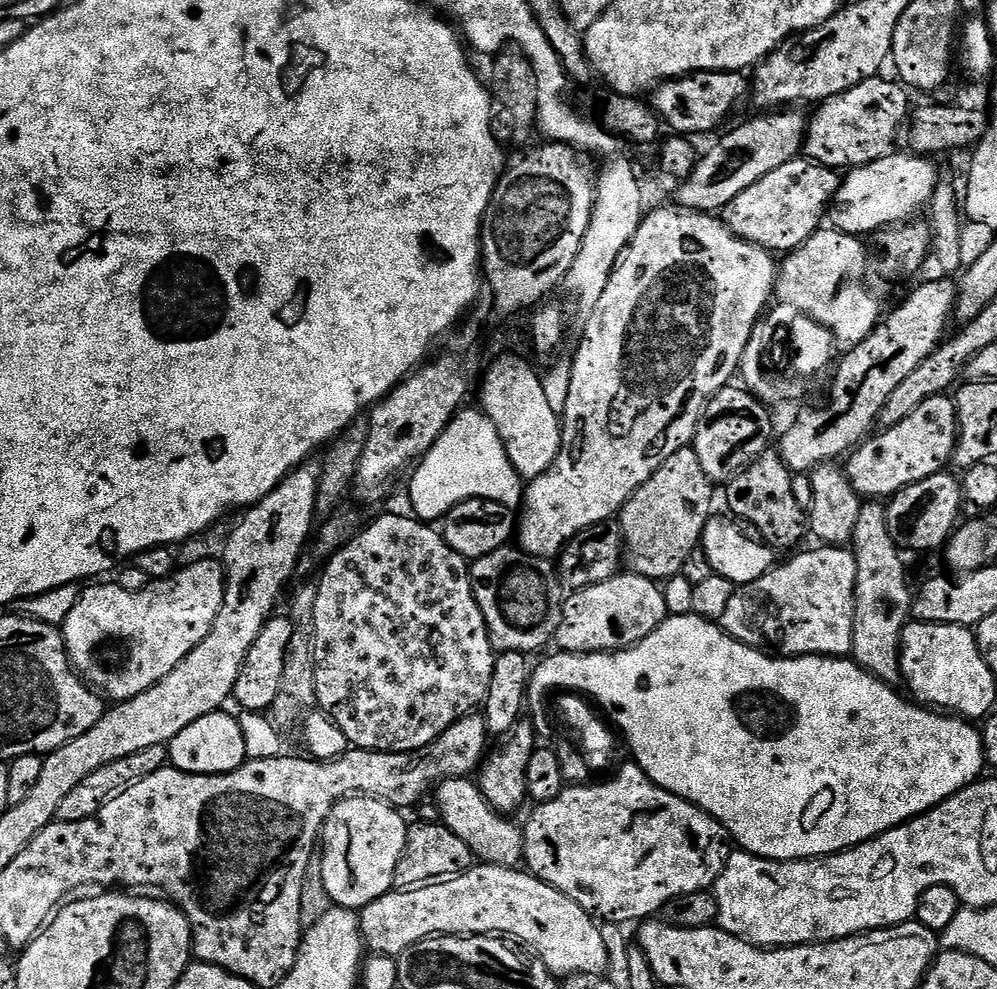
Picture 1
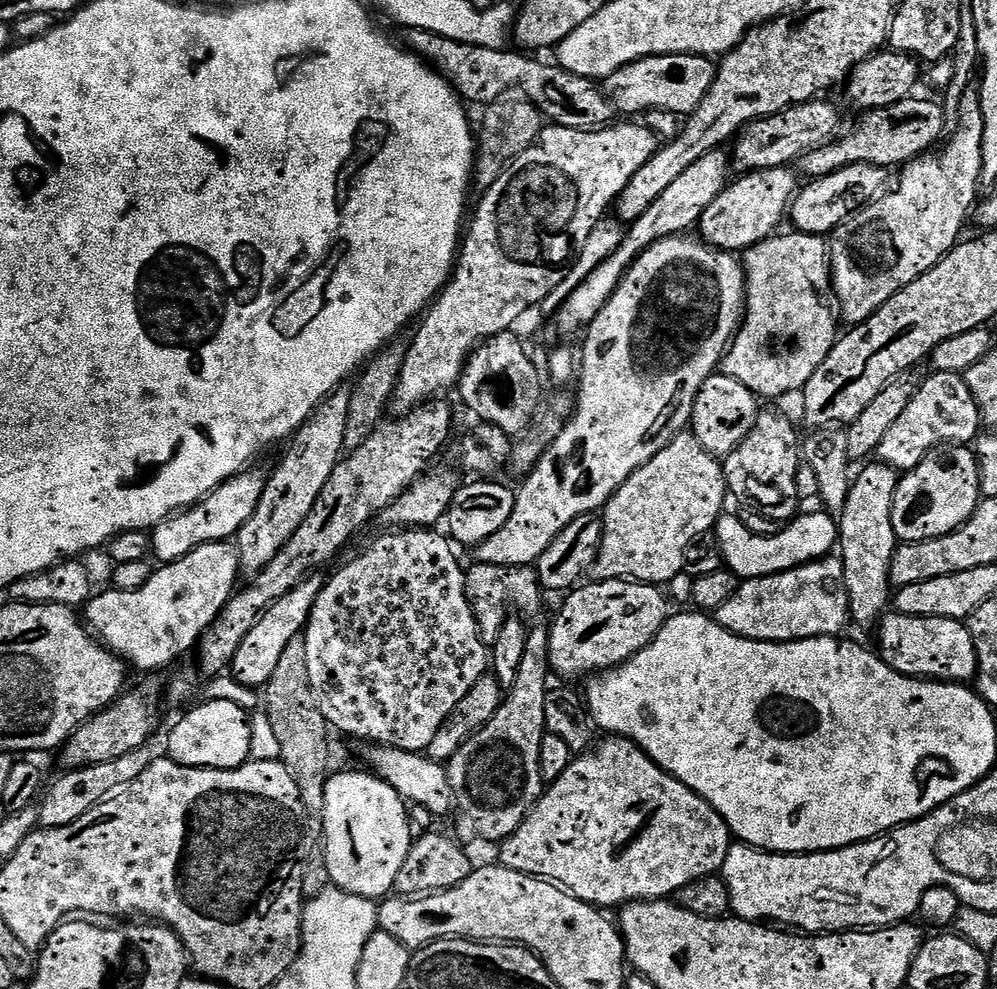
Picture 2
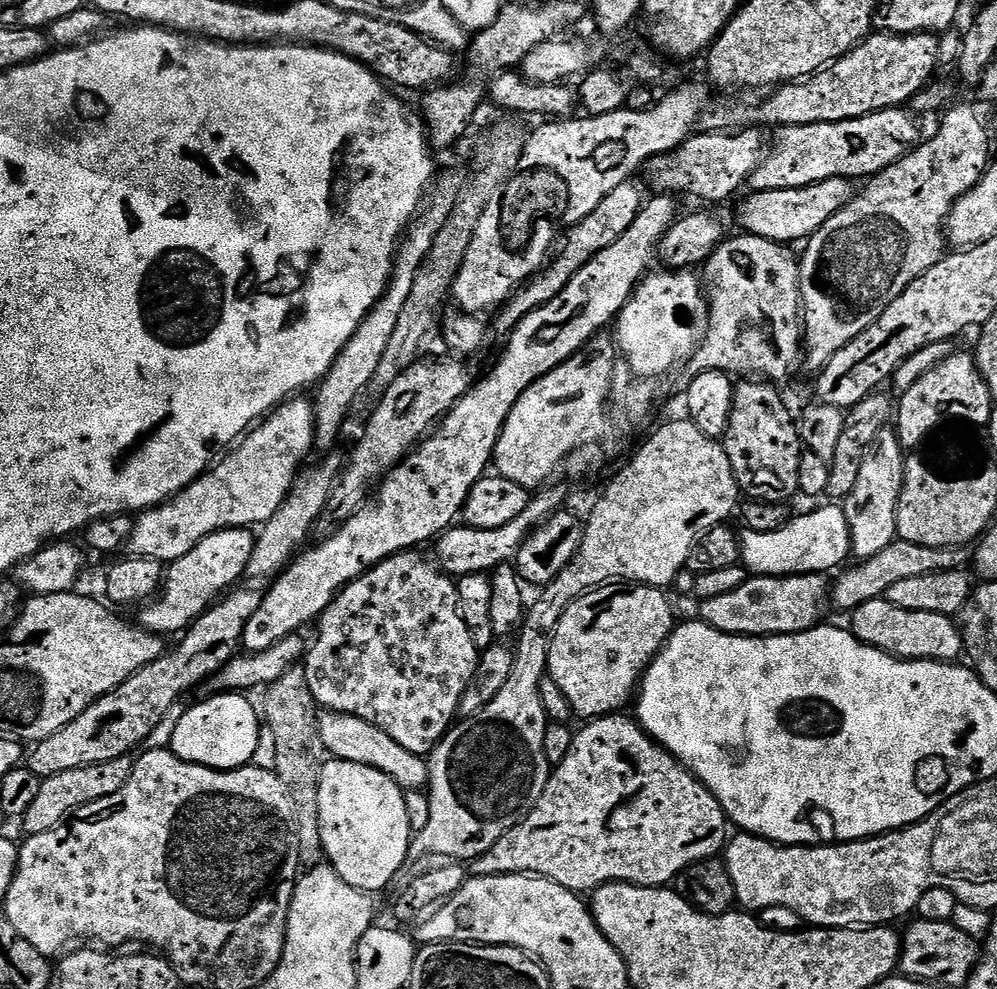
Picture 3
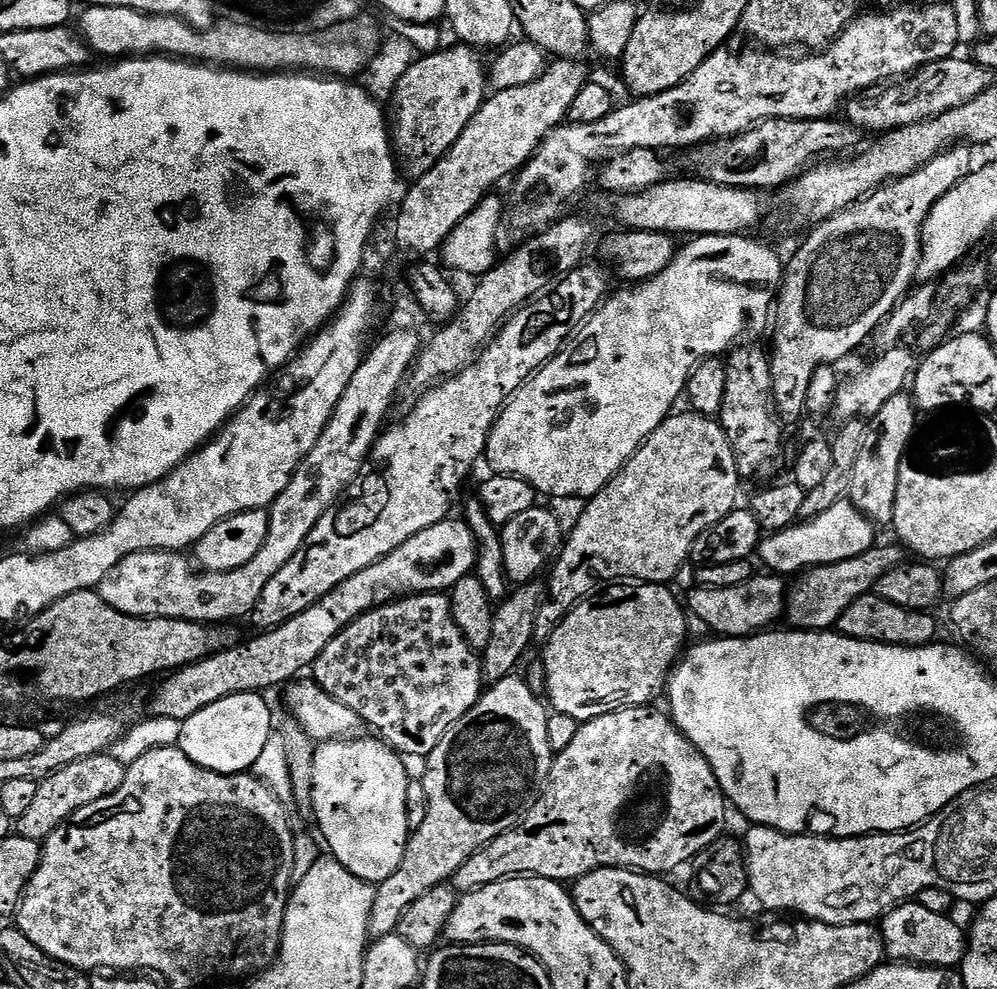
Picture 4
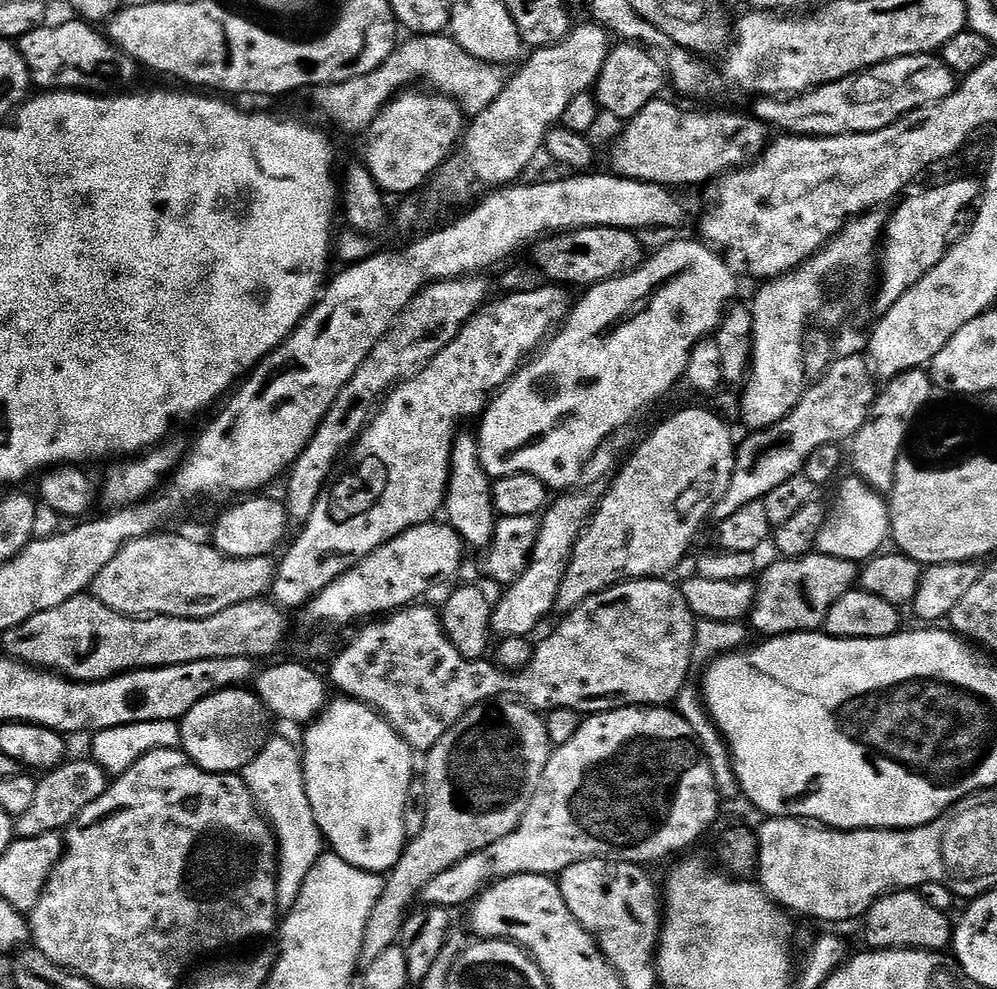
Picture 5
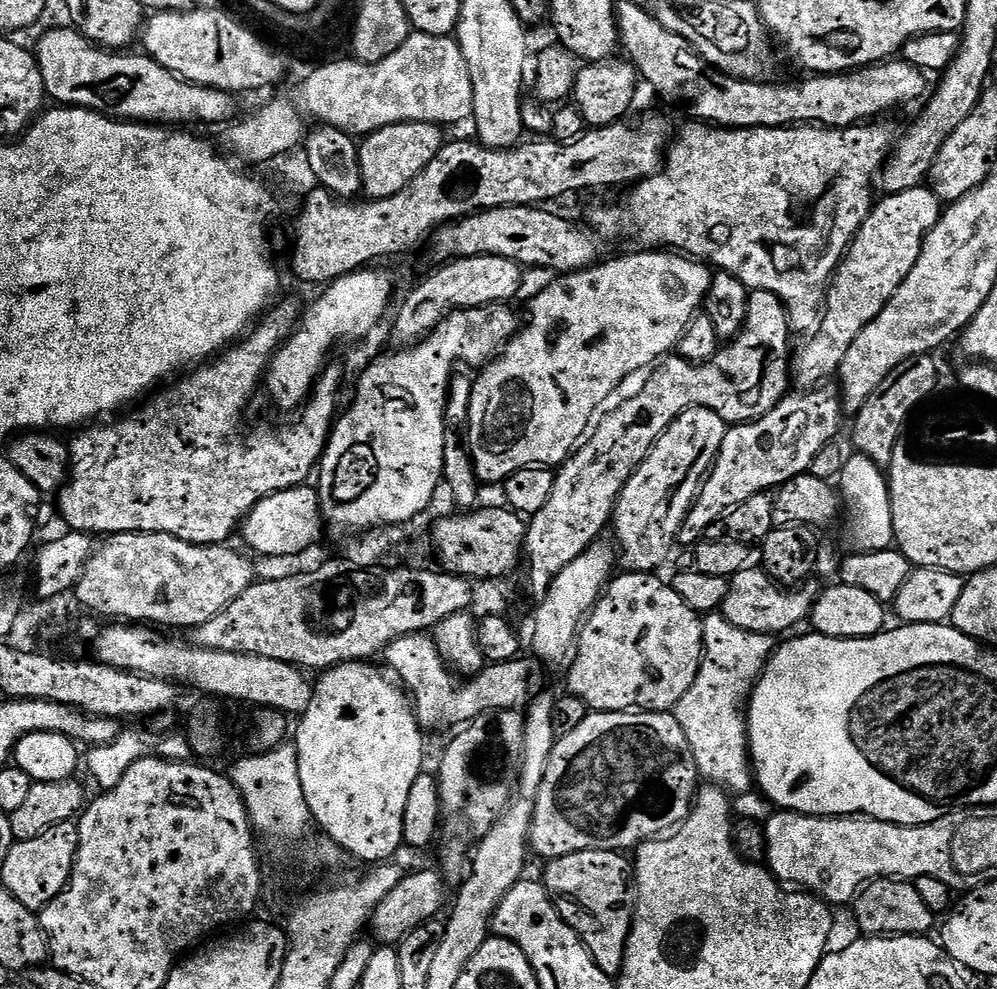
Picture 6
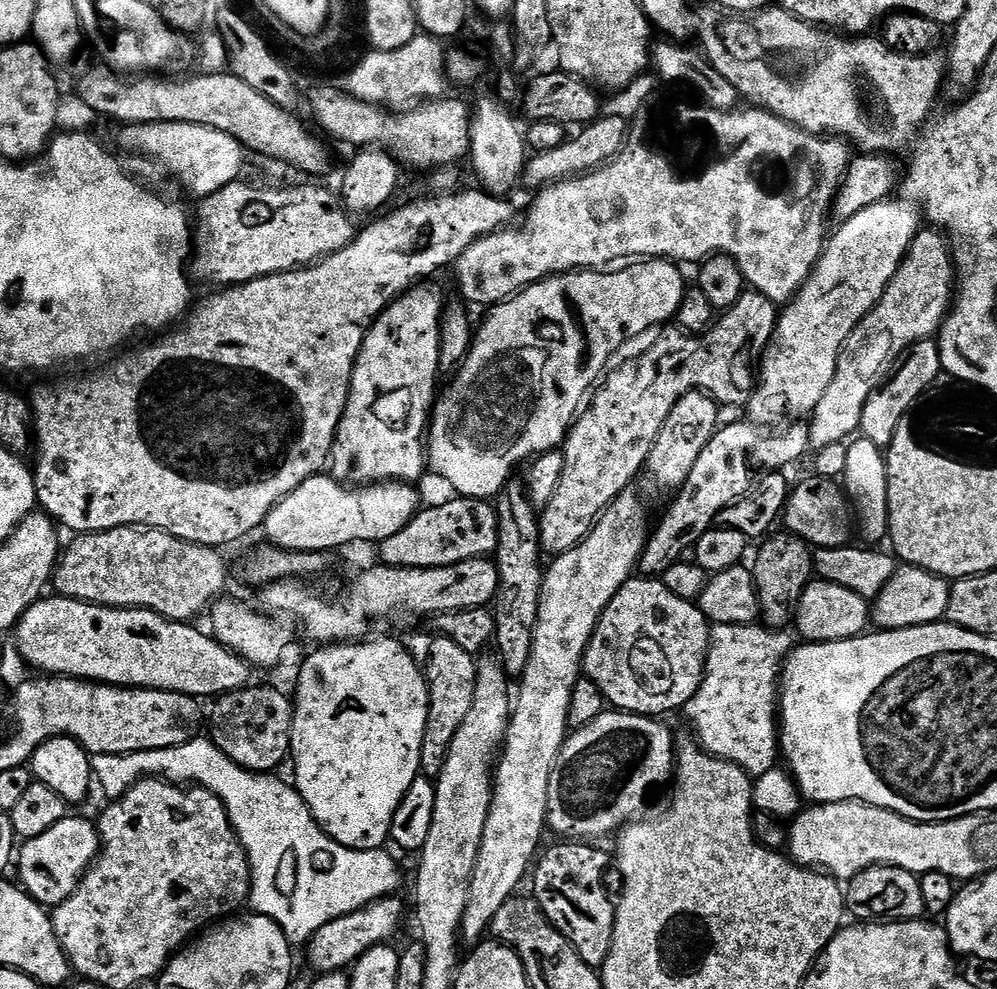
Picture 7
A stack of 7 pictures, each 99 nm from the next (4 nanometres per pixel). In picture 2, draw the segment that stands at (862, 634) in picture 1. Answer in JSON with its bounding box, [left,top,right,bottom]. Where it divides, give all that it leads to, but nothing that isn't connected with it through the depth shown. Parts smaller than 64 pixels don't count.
[838,462,900,629]

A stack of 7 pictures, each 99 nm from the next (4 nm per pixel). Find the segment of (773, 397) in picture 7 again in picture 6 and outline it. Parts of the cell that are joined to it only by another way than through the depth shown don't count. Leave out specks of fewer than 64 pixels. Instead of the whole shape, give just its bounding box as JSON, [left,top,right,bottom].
[790,186,942,390]

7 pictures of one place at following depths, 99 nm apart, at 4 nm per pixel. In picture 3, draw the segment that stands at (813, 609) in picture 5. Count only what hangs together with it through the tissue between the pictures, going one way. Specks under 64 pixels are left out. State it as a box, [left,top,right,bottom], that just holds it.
[831,538,970,614]

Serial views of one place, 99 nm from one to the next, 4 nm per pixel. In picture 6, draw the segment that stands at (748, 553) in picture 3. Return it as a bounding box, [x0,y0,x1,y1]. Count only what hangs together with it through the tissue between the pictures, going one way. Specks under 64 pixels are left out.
[838,454,894,552]

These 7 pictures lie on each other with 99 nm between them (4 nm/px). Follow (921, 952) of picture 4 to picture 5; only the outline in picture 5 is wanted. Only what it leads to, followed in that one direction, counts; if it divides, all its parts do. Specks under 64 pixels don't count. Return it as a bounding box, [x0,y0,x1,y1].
[862,890,953,953]

